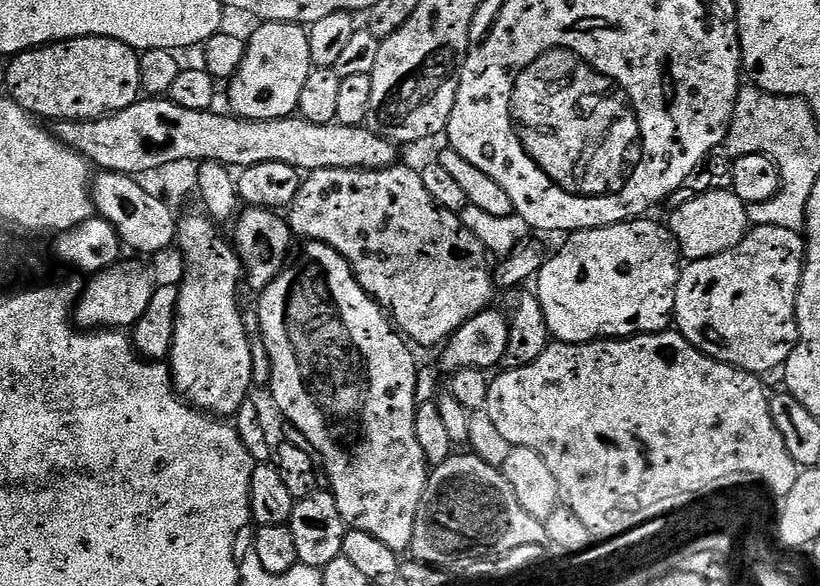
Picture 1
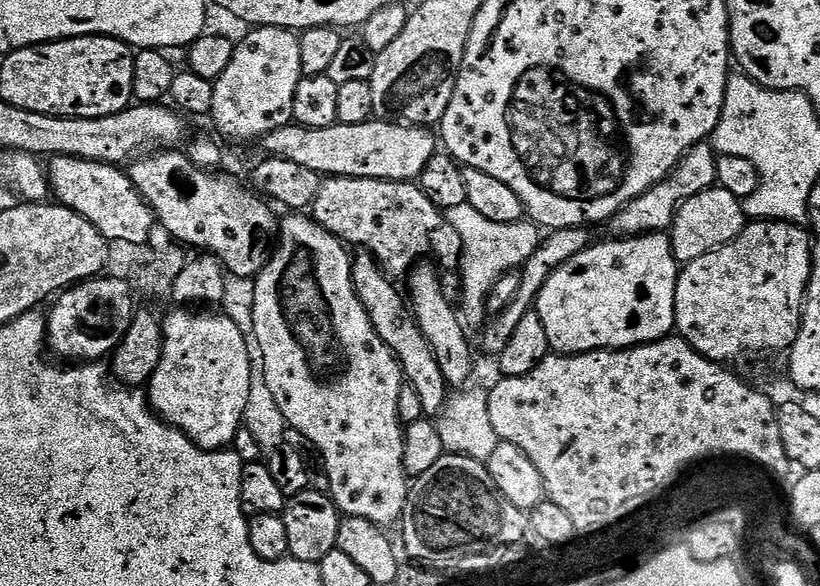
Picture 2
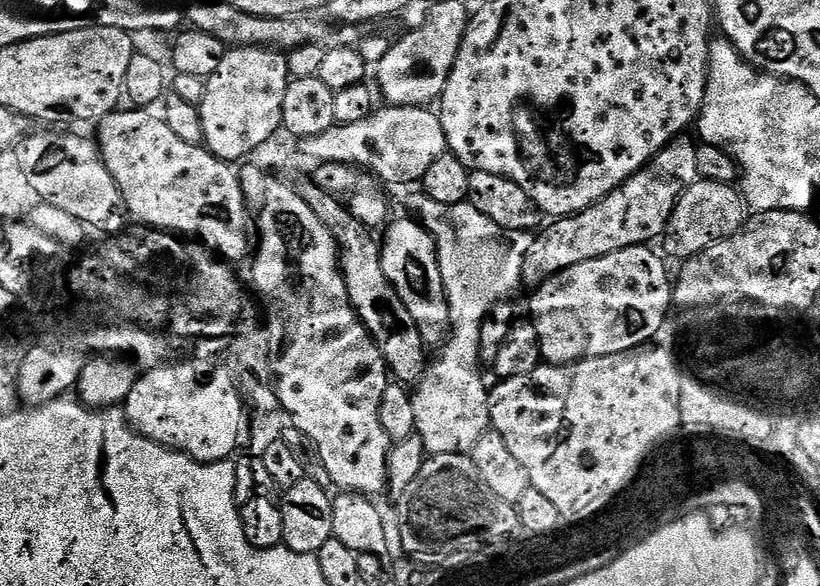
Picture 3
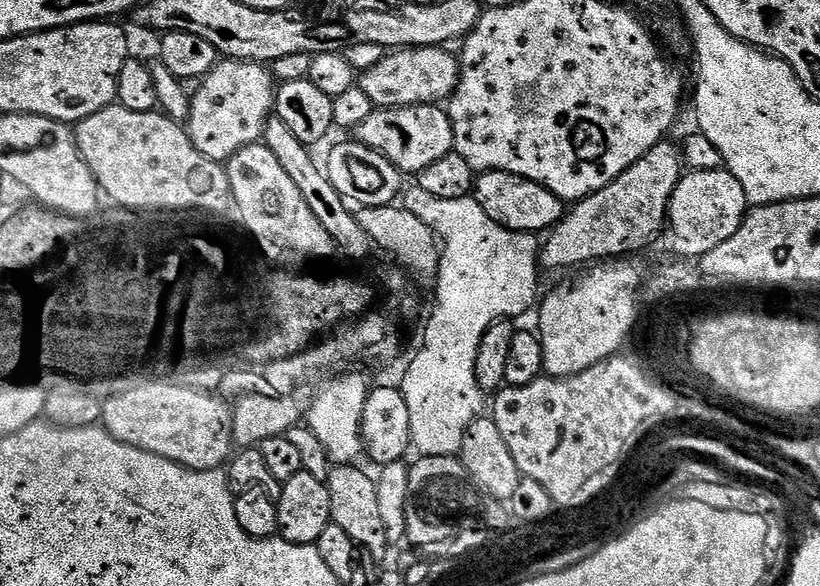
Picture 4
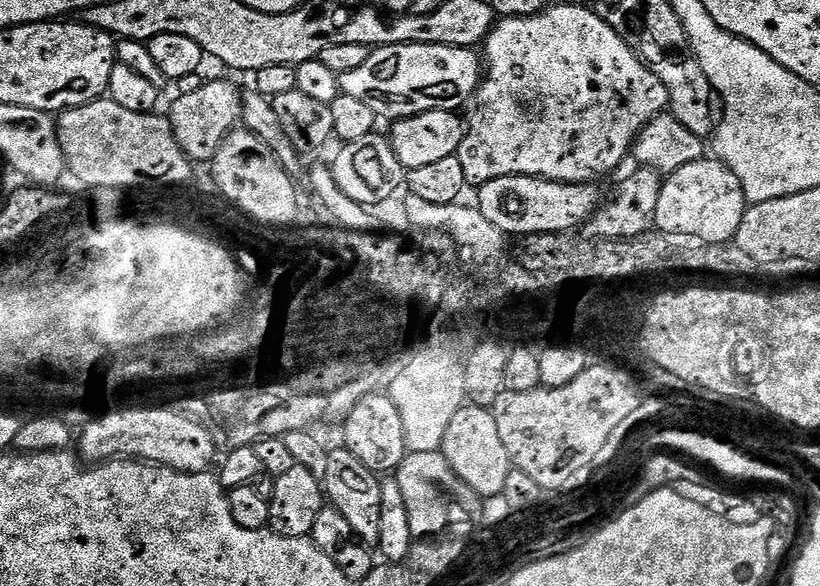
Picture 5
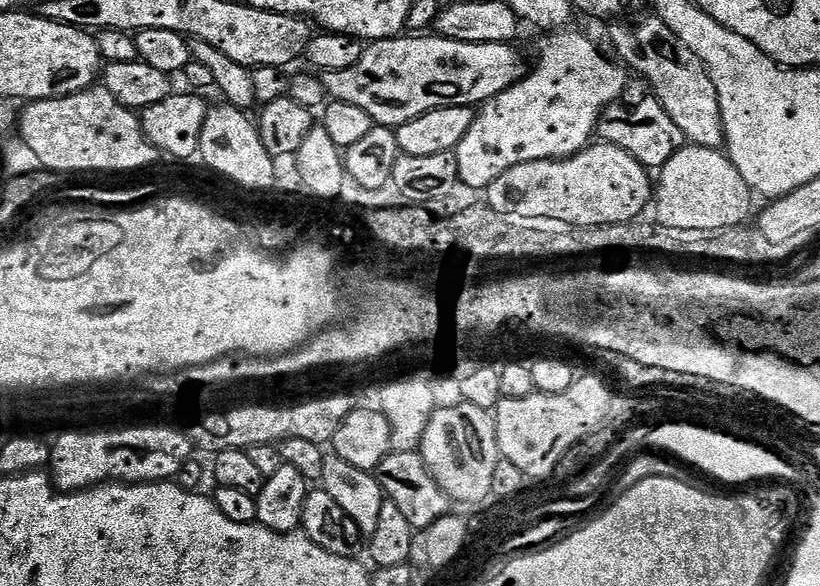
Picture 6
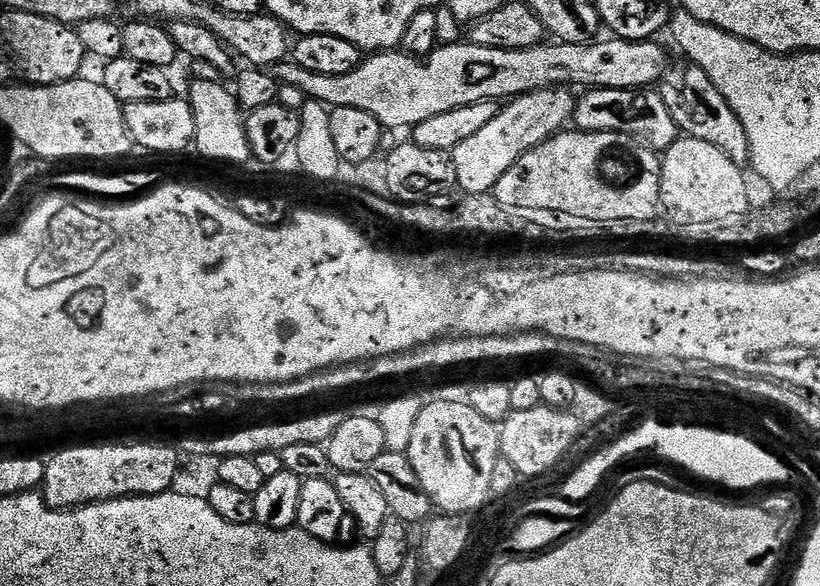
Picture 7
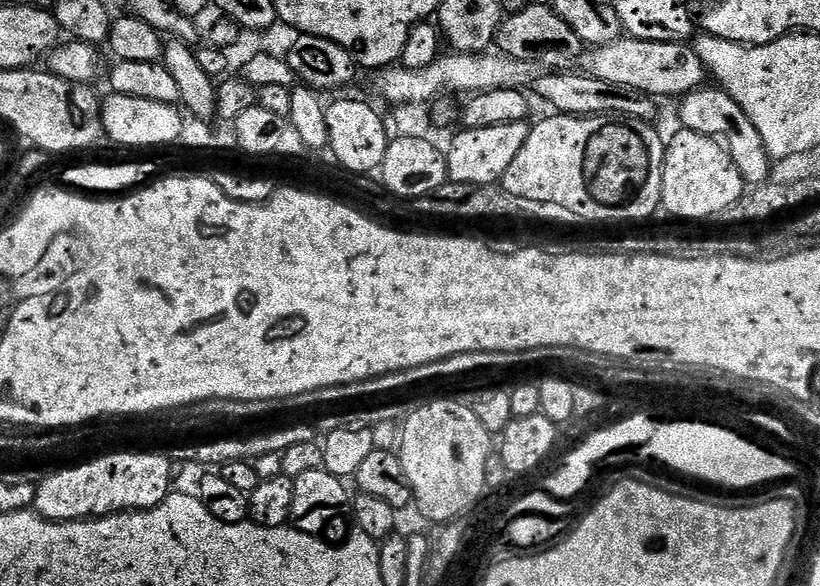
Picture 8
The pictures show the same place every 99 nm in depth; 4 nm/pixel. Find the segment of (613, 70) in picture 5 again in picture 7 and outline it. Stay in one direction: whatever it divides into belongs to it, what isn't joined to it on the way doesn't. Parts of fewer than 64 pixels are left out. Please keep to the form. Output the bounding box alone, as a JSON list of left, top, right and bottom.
[451,86,576,195]

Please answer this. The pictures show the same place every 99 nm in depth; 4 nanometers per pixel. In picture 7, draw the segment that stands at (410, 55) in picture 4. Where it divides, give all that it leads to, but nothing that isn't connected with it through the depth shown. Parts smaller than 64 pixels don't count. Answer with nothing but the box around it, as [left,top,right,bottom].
[270,38,669,130]

